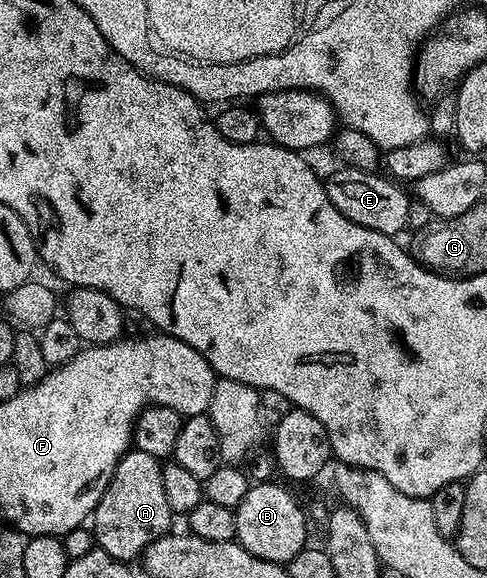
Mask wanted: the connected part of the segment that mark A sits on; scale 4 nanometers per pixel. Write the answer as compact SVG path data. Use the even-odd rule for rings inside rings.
M128 450L101 502L93 513L93 531L96 545L104 548L113 558L124 562L138 561L148 546L172 531L173 513L165 498L163 464L153 454Z

